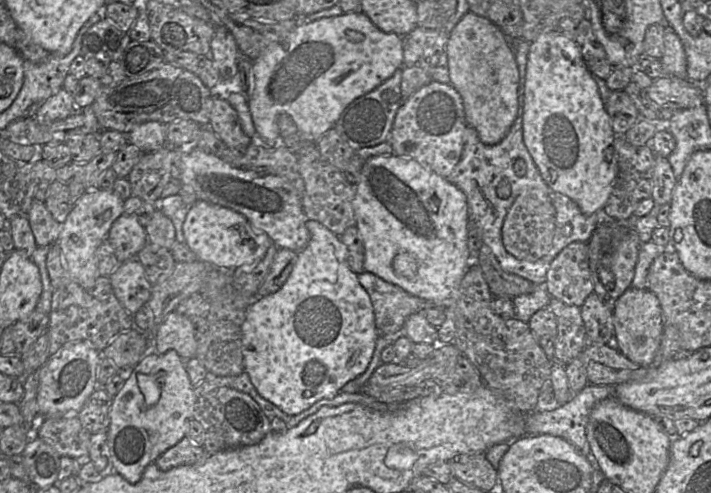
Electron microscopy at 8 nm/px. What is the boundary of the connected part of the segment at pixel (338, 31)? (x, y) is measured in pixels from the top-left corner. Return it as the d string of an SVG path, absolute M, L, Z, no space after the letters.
M362 11L299 24L282 42L283 46L277 42L269 44L252 62L255 89L248 98L248 107L256 137L269 147L281 144L278 127L278 117L281 114L288 114L293 119L301 139L316 143L323 134L334 127L349 104L390 78L403 61L402 37L381 31Z

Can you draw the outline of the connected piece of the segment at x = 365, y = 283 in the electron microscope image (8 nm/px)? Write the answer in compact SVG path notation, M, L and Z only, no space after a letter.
M363 271L358 274L358 280L370 297L378 335L401 334L409 315L436 306L372 273Z

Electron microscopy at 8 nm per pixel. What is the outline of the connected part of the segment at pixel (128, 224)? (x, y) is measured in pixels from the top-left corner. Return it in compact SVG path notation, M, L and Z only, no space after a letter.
M122 214L114 221L108 233L108 240L119 263L136 258L148 242L145 227L135 216L127 214Z

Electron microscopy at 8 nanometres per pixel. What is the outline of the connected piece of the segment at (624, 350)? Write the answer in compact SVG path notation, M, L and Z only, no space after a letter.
M629 287L617 299L612 314L618 350L637 365L651 365L660 347L664 327L663 314L657 297L648 289Z

